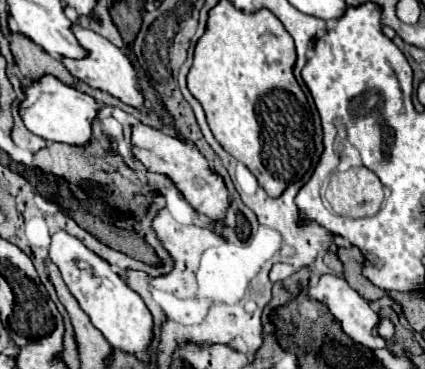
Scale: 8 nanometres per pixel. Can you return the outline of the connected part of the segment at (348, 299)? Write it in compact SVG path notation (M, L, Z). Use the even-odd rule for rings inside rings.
M330 273L318 277L316 283L310 285L308 297L312 297L312 299L324 303L324 305L328 307L328 311L332 313L332 317L342 325L344 333L350 335L356 343L360 343L360 345L364 345L364 347L368 347L368 349L386 348L386 340L378 335L378 331L376 331L376 325L378 325L378 321L380 321L378 313L368 307L368 301L362 299L362 297L344 281L344 277L330 275Z

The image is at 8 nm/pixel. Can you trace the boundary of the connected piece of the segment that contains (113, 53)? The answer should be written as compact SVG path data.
M72 25L72 31L76 33L76 39L80 41L80 45L84 45L84 49L88 49L88 57L82 57L82 59L68 59L68 57L62 57L60 61L64 63L64 67L80 81L88 83L90 87L96 87L96 89L102 89L102 91L108 91L110 95L118 97L122 103L126 105L132 105L136 109L142 107L144 99L136 87L136 71L134 67L130 65L128 57L124 55L122 49L118 49L116 45L112 45L108 39L104 39L102 35L94 33L92 29L88 27L80 27L80 25Z

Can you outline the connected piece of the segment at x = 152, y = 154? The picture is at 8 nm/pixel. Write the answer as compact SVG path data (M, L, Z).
M134 123L132 125L132 149L136 157L156 173L164 173L166 177L172 179L176 189L182 191L184 199L200 213L206 215L208 219L218 219L224 223L226 219L226 209L230 207L228 203L228 191L222 181L222 177L216 173L216 169L210 165L210 161L200 153L200 149L174 133L166 133L160 129L154 129L144 123Z

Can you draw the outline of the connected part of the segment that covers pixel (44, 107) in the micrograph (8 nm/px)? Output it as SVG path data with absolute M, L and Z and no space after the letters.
M40 77L40 81L32 81L32 85L26 85L22 91L24 91L24 99L18 103L18 111L24 125L34 135L46 141L62 141L70 145L88 143L90 125L98 113L98 105L90 95L72 89L62 81L56 81L56 77Z

